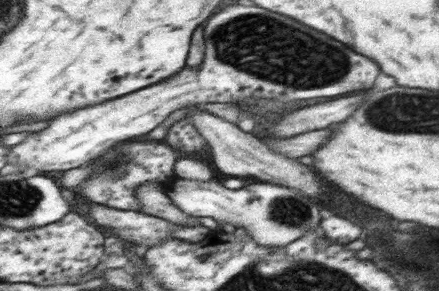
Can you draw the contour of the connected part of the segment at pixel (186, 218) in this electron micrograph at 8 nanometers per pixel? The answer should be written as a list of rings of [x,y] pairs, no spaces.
[[[150,183],[150,185],[142,185],[142,189],[138,189],[138,199],[142,203],[142,211],[168,219],[172,223],[186,227],[194,227],[201,225],[200,217],[194,217],[190,213],[184,213],[182,209],[178,209],[172,199],[162,191],[162,185],[158,183]]]

